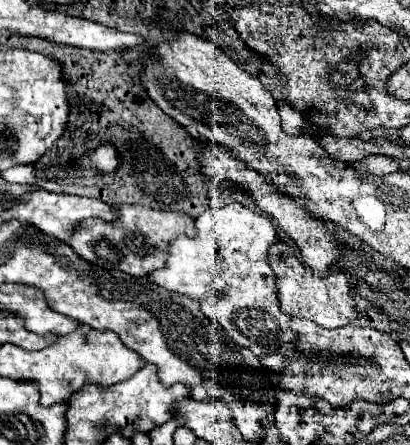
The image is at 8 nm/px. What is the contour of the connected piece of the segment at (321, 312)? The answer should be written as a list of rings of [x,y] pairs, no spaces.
[[[276,242],[270,250],[270,262],[272,270],[276,274],[276,288],[278,288],[278,300],[280,310],[294,318],[308,318],[320,324],[322,328],[340,328],[346,324],[352,324],[356,320],[354,308],[352,308],[352,284],[348,282],[348,276],[344,272],[336,272],[330,276],[314,276],[308,266],[304,266],[292,248],[284,242]]]

